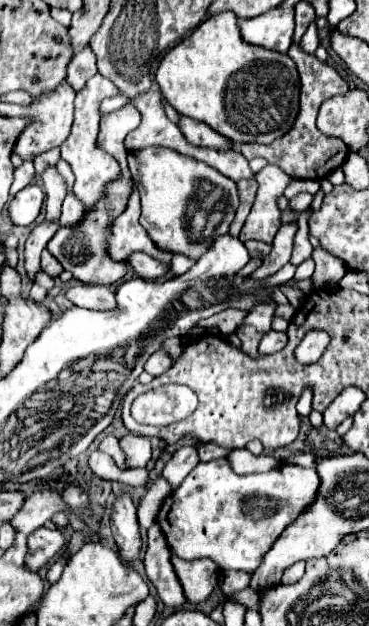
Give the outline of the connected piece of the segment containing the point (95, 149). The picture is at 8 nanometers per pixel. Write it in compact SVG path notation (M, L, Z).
M94 75L86 83L86 87L76 95L76 99L74 99L74 109L76 111L74 111L72 131L70 131L68 139L62 143L62 159L70 163L74 175L76 175L74 193L80 197L80 201L86 207L92 207L100 199L100 195L104 193L106 183L112 181L112 179L116 179L116 175L120 173L118 161L96 145L98 123L100 123L100 103L102 103L102 99L114 97L114 95L118 95L118 87L114 83L110 83L106 77Z

